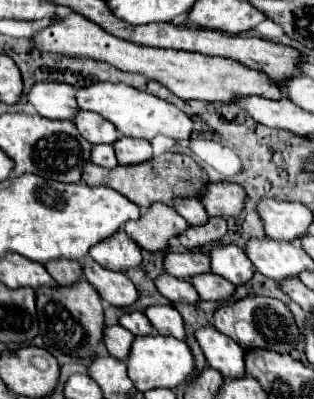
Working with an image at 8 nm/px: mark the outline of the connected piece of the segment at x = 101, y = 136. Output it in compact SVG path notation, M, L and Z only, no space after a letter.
M80 110L80 112L76 112L72 122L90 144L112 144L118 140L118 132L116 132L114 124L110 124L106 118L98 116L94 112Z

